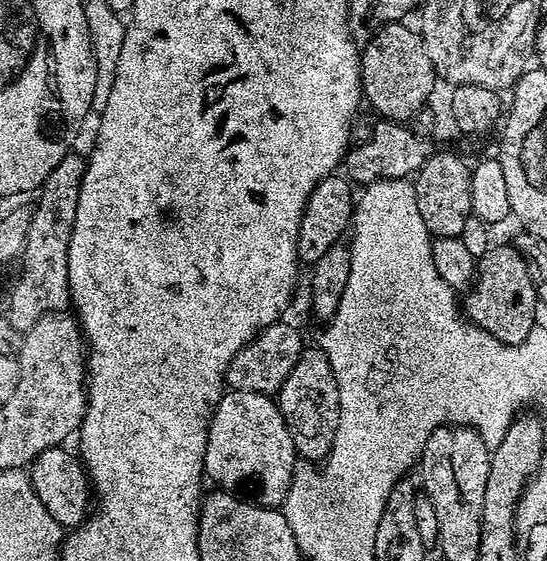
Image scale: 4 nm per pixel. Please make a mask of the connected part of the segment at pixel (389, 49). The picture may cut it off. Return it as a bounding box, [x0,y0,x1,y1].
[360,23,438,123]

